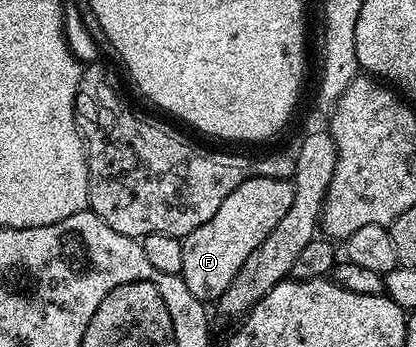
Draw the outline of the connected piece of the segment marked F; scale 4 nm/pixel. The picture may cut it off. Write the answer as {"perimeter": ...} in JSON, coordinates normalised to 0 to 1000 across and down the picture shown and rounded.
{"perimeter":[[[630,504],[591,510],[579,527],[579,539],[570,539],[570,550],[558,550],[541,571],[541,585],[531,585],[531,597],[522,597],[512,631],[483,643],[483,654],[474,654],[474,666],[454,666],[454,677],[438,686],[435,793],[445,804],[445,827],[454,827],[459,847],[474,850],[474,862],[483,862],[493,873],[524,870],[541,827],[550,827],[550,816],[560,816],[560,793],[570,793],[570,781],[579,781],[579,758],[589,758],[589,746],[599,746],[599,735],[608,735],[608,723],[618,723],[618,712],[627,712],[637,677],[647,677],[647,666],[656,666],[656,654],[666,654],[668,637],[683,625],[685,608],[695,608],[707,559],[707,519],[690,510]]]}

